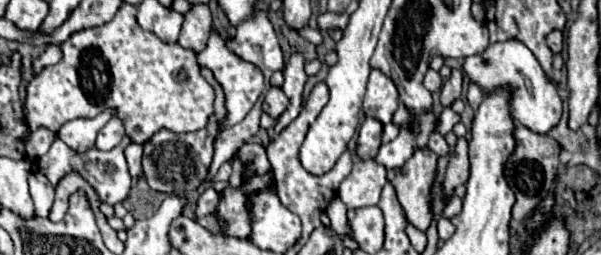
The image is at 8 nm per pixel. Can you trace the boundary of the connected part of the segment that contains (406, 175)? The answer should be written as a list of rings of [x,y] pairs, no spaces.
[[[424,148],[416,150],[400,170],[388,170],[388,180],[396,188],[406,220],[418,230],[426,230],[430,226],[432,210],[428,192],[436,174],[436,158],[438,156],[432,150]]]

